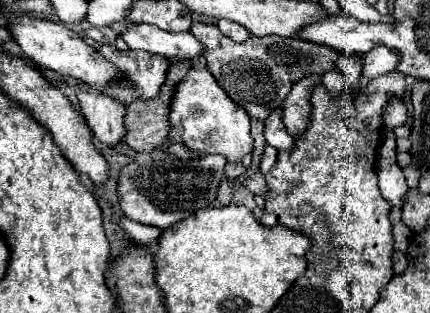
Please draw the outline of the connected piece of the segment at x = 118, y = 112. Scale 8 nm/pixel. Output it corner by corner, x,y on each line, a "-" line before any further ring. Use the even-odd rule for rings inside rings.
76,91
80,113
84,115
92,135
108,145
114,147
124,139
124,105
100,91

